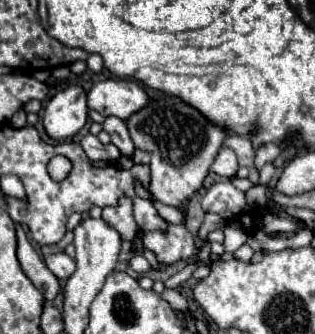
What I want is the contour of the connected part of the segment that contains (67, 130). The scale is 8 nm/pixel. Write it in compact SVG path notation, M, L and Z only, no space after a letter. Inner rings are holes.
M80 85L56 93L44 111L44 129L52 139L74 137L88 119L86 91Z

